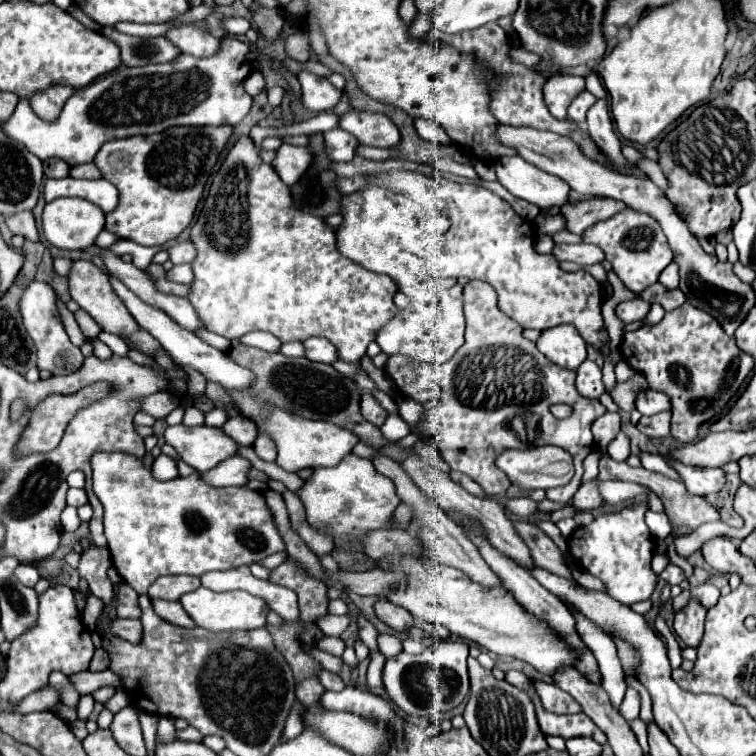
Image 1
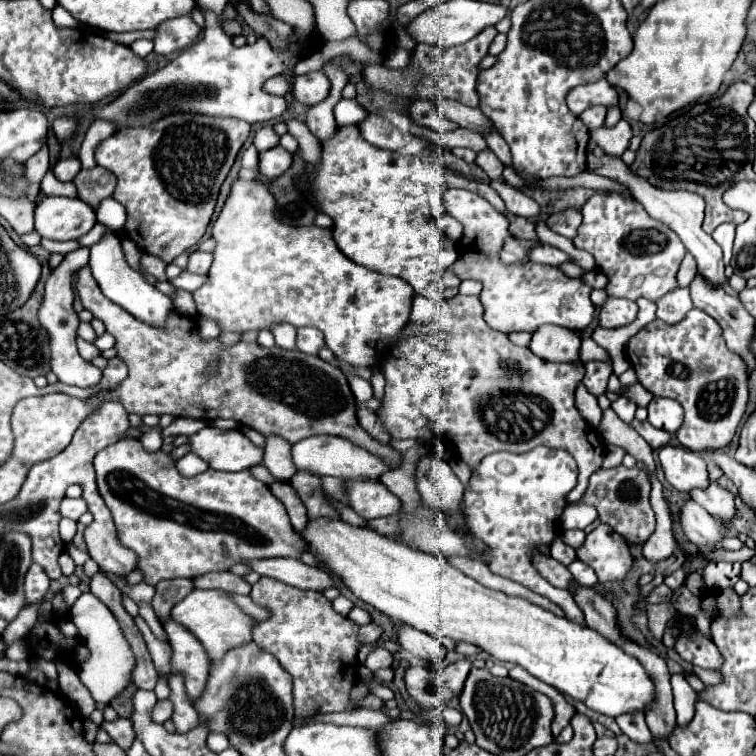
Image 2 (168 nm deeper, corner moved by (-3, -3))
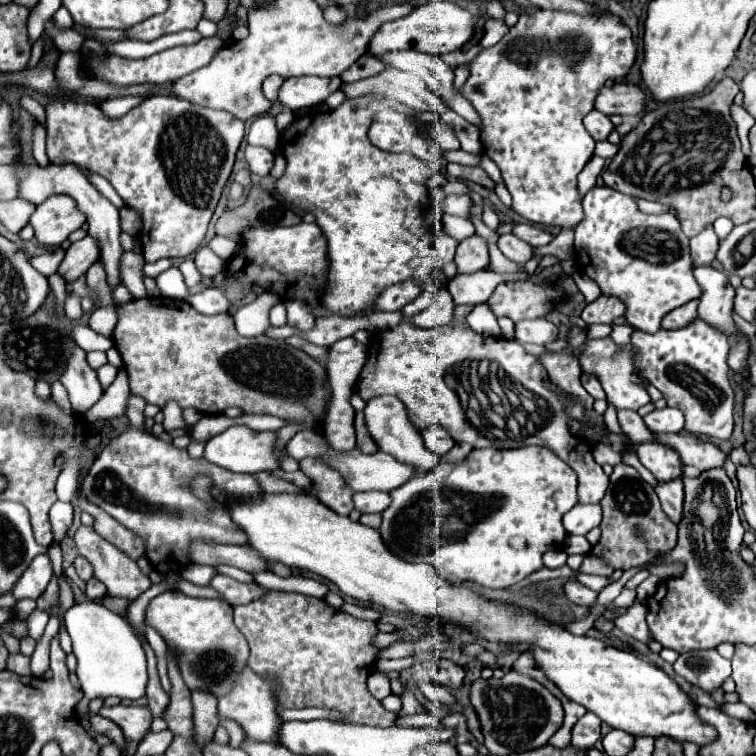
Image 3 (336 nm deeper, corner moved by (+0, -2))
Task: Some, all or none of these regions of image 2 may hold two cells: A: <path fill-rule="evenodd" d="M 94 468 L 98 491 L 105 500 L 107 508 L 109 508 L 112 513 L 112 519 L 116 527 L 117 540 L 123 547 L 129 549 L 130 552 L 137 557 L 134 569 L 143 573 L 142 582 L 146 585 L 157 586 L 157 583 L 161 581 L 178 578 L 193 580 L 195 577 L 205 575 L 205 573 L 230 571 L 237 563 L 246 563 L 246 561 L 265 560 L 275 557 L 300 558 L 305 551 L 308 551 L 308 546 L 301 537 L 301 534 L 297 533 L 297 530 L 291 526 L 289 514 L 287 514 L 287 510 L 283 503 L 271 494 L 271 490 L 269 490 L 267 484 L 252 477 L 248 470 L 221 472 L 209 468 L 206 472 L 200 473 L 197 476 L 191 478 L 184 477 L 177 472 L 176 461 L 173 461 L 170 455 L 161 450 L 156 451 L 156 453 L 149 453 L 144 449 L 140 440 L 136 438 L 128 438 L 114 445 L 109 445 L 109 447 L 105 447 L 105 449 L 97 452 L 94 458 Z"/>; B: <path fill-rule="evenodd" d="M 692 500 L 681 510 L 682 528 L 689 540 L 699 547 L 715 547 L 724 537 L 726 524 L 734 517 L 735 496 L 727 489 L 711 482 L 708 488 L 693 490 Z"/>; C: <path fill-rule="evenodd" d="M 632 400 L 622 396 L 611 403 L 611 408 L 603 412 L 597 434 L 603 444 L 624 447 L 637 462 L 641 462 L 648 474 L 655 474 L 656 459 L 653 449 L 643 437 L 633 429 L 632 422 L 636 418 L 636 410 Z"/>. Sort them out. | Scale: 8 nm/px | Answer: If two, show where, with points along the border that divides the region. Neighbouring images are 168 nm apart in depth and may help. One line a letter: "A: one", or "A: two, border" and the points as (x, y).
A: one
B: two, border (692, 500), (700, 504), (721, 523)
C: two, border (610, 408), (622, 421), (631, 426)

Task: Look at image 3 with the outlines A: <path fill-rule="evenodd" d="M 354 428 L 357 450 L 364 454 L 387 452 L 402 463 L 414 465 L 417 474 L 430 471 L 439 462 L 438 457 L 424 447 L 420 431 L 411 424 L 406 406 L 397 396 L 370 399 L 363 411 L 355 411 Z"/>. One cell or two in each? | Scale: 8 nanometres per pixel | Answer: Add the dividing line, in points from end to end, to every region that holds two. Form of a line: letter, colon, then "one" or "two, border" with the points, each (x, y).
A: two, border (363, 411), (365, 427), (379, 450)

